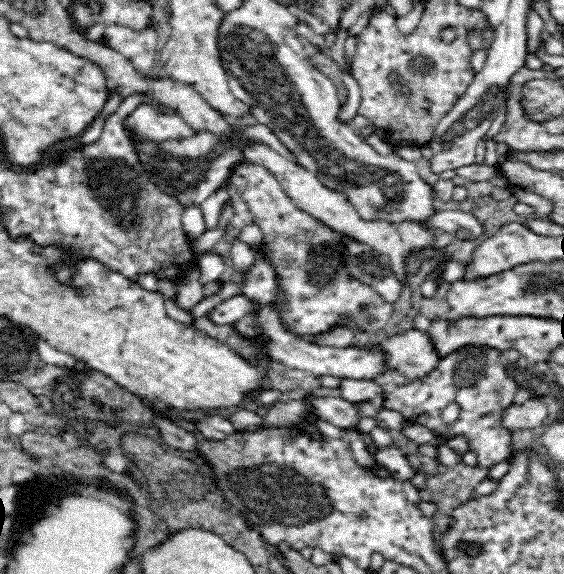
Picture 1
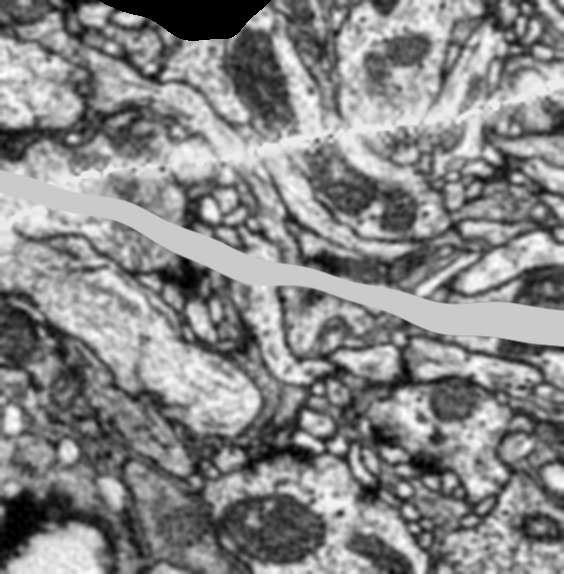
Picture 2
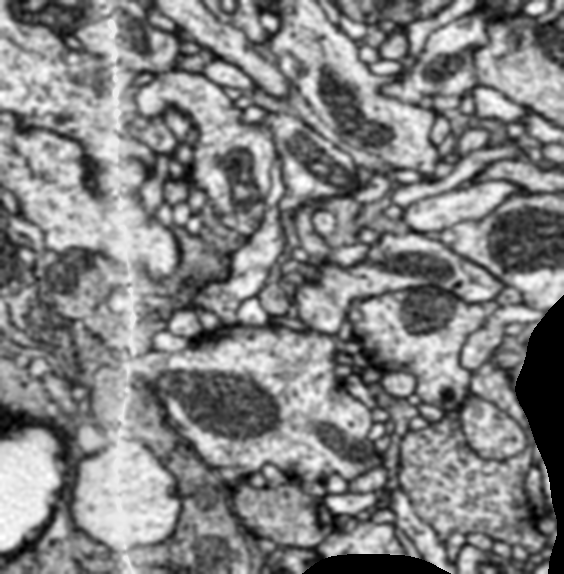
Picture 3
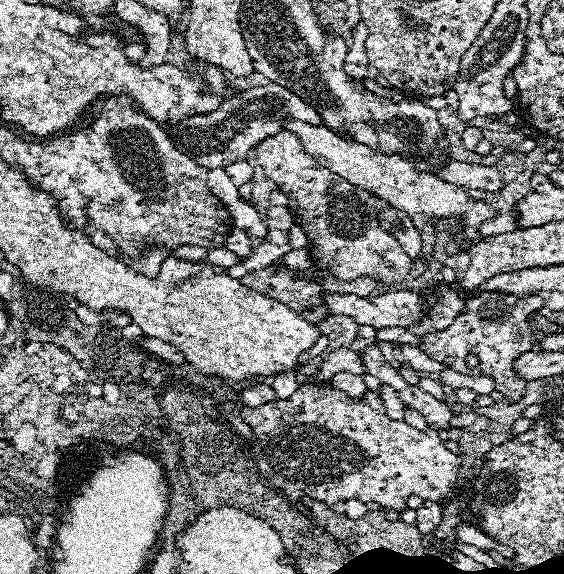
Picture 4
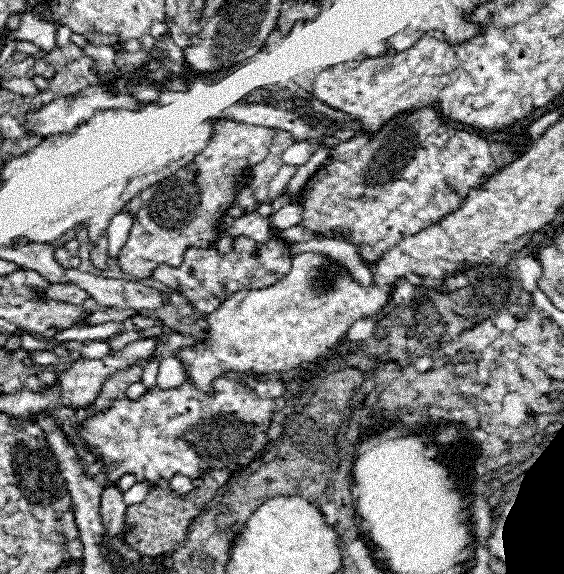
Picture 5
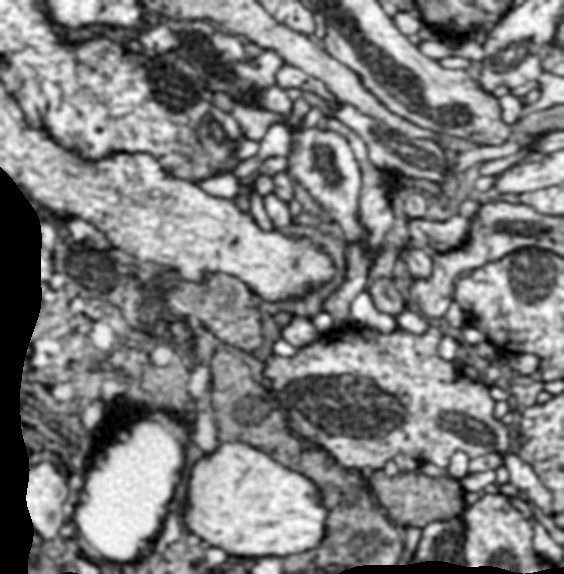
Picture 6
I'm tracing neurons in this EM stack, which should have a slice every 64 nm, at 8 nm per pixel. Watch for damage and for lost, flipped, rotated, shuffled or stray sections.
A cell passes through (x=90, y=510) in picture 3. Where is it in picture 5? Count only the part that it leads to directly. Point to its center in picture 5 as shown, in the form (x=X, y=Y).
(x=290, y=545)

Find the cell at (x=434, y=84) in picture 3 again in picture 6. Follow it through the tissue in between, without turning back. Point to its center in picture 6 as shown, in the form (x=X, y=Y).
(x=512, y=54)

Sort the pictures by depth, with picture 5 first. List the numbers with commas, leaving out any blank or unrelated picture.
5, 4, 1, 2, 6, 3

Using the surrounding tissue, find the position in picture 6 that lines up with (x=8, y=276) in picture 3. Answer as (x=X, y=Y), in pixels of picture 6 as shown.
(x=110, y=289)

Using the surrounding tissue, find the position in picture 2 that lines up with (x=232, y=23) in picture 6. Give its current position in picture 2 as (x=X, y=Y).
(x=163, y=109)

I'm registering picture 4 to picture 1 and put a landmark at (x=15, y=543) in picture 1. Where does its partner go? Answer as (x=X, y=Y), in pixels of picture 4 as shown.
(x=57, y=518)

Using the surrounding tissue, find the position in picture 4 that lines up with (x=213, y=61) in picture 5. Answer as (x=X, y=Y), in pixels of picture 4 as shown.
(x=310, y=83)

